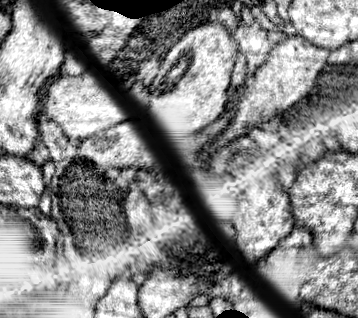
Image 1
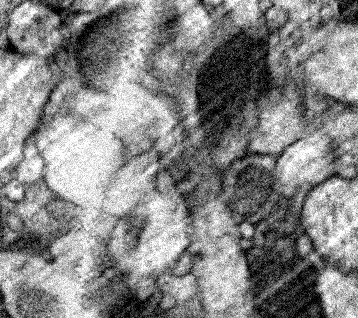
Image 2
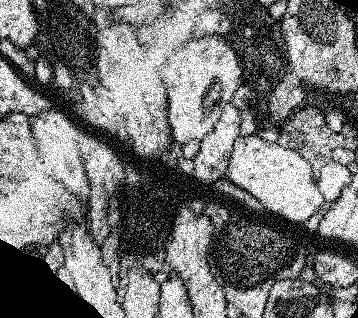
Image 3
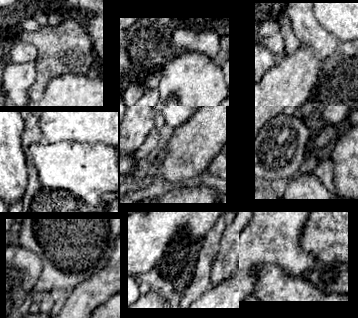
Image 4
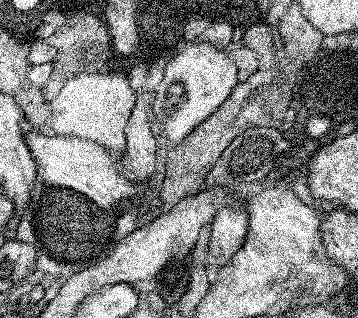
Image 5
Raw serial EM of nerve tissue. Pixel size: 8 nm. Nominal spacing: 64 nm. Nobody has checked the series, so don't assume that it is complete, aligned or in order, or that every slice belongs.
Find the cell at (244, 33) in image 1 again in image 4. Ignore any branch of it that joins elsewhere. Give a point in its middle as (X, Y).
(275, 44)

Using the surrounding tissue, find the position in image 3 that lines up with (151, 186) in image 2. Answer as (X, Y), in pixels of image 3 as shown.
(199, 138)

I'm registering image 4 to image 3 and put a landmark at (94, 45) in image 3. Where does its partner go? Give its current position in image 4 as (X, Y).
(327, 75)

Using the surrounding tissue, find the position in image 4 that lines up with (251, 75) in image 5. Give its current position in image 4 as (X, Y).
(265, 76)

